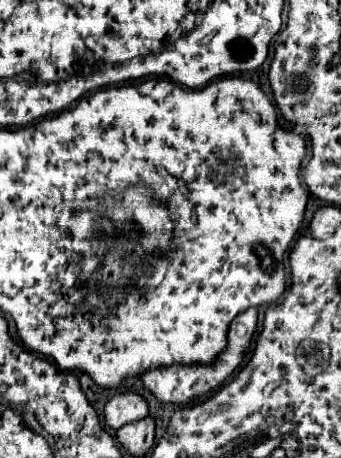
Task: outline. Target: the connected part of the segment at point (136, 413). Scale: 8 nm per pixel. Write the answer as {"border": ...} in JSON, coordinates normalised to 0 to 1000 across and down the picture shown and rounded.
{"border":[[[352,858],[334,862],[305,889],[305,928],[323,937],[352,937],[370,924],[411,919],[434,906],[434,880],[399,858]]]}

